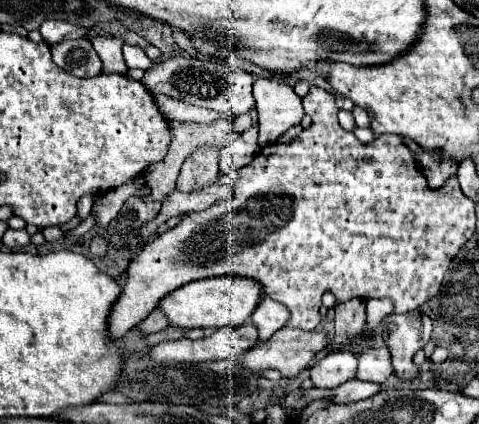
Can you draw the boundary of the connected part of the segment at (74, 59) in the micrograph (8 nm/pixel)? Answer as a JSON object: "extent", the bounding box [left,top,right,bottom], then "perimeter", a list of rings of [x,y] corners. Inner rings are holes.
{"extent":[52,40,102,78],"perimeter":[[[64,40],[52,46],[52,60],[66,72],[78,78],[96,76],[102,72],[102,62],[90,40]]]}

